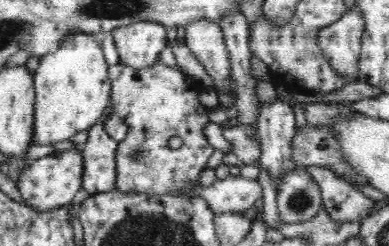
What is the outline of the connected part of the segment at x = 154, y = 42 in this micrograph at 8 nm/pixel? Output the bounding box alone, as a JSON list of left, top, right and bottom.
[112,21,168,69]

